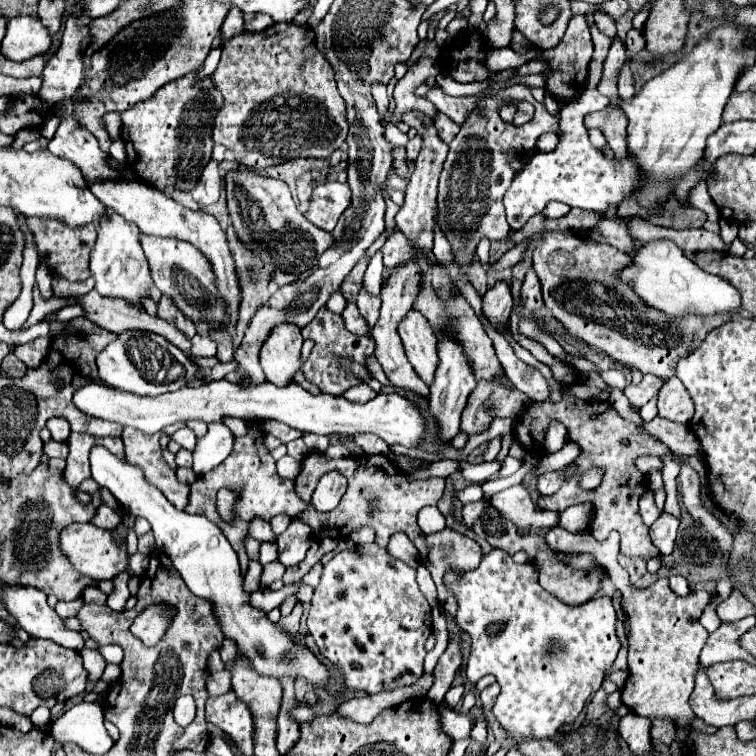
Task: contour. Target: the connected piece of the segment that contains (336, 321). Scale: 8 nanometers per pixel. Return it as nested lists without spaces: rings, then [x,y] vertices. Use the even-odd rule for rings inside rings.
[[[326,306],[320,308],[320,312],[316,314],[316,318],[306,326],[306,330],[302,330],[304,340],[312,340],[314,348],[308,356],[308,360],[302,366],[304,378],[312,384],[316,384],[324,394],[344,394],[348,388],[360,384],[362,380],[356,378],[352,374],[350,368],[344,368],[344,364],[338,362],[340,356],[346,356],[362,366],[366,366],[366,360],[374,354],[374,340],[372,338],[364,338],[364,336],[354,336],[346,330],[342,316],[330,312]]]

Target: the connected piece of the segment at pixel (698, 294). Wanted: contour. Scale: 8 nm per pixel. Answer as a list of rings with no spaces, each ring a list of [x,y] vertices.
[[[656,240],[636,248],[632,254],[634,264],[620,272],[620,280],[632,284],[632,290],[640,294],[644,302],[650,306],[668,312],[670,316],[682,316],[686,312],[696,316],[710,316],[716,312],[728,312],[740,308],[740,294],[732,284],[720,280],[720,276],[712,276],[692,264],[684,252],[670,240]]]

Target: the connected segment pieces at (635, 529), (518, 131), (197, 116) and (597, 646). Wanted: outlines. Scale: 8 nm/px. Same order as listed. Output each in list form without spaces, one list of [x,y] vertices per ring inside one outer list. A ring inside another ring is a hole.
[[[564,394],[562,400],[556,404],[552,400],[532,402],[530,408],[526,408],[516,420],[516,428],[514,428],[516,442],[522,444],[522,448],[528,450],[530,454],[540,456],[544,452],[544,448],[542,448],[544,438],[546,438],[546,432],[548,432],[548,426],[552,420],[558,420],[566,426],[568,440],[578,444],[580,454],[574,460],[576,472],[564,480],[562,488],[556,494],[538,498],[538,508],[562,512],[574,504],[590,504],[592,506],[592,522],[590,522],[588,530],[596,540],[602,540],[612,530],[616,530],[620,534],[620,554],[644,558],[644,560],[656,558],[658,548],[652,544],[648,526],[642,522],[640,510],[638,510],[638,500],[646,494],[648,484],[646,484],[644,474],[638,472],[634,460],[638,456],[660,456],[662,458],[666,454],[672,454],[670,448],[664,442],[660,442],[656,436],[648,434],[644,428],[638,428],[634,422],[624,420],[610,406],[610,402],[584,402],[584,400],[576,400],[568,394]],[[622,440],[630,440],[630,444],[624,446]],[[594,466],[600,466],[606,470],[604,480],[600,484],[600,490],[584,492],[578,488],[578,480],[586,470],[590,470]]]
[[[524,84],[500,90],[494,96],[480,100],[476,108],[478,110],[472,110],[468,122],[452,140],[452,148],[444,162],[444,172],[438,186],[440,224],[464,274],[470,268],[468,260],[472,258],[482,236],[488,236],[490,240],[502,240],[510,234],[502,196],[508,190],[508,184],[512,184],[512,176],[516,176],[516,172],[520,172],[520,168],[524,168],[524,164],[528,164],[528,160],[534,156],[538,136],[544,132],[560,130],[560,118],[550,114],[544,104],[536,102],[530,88]],[[508,100],[532,102],[532,106],[536,108],[534,118],[522,126],[504,122],[498,114],[498,108],[504,106]],[[480,112],[484,112],[484,116],[480,116]]]
[[[196,72],[164,84],[156,96],[134,104],[122,118],[122,140],[126,144],[126,166],[130,166],[142,182],[158,188],[164,194],[172,190],[190,192],[202,172],[202,162],[210,162],[212,154],[212,120],[220,110],[222,96],[216,92],[212,80],[204,84],[192,84]]]
[[[494,550],[486,554],[480,566],[458,578],[456,572],[446,576],[448,590],[458,598],[456,624],[470,634],[472,650],[466,662],[468,680],[480,680],[486,674],[494,674],[500,684],[500,694],[492,706],[492,714],[506,732],[508,746],[518,746],[522,740],[552,738],[560,728],[572,724],[582,712],[586,700],[600,690],[606,670],[614,664],[622,646],[616,636],[616,610],[606,596],[594,598],[582,606],[562,604],[538,584],[536,564],[516,564],[506,552]],[[492,622],[506,622],[500,636],[490,638],[486,626]]]

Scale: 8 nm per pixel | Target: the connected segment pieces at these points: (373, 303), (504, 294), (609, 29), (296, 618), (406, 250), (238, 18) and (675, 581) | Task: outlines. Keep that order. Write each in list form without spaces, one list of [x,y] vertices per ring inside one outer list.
[[[360,288],[358,292],[358,298],[356,298],[356,304],[360,308],[360,314],[366,318],[366,322],[370,324],[370,328],[376,324],[378,320],[378,310],[380,310],[380,298],[366,292],[366,288]]]
[[[498,282],[494,288],[488,288],[482,298],[482,314],[496,332],[504,332],[510,328],[512,306],[512,294],[506,282]]]
[[[596,14],[596,16],[594,16],[594,22],[596,22],[598,30],[600,30],[602,34],[610,36],[610,38],[612,38],[612,32],[616,32],[614,18],[610,18],[610,16],[606,16],[606,14]]]
[[[296,604],[292,614],[286,616],[286,618],[280,618],[280,626],[282,626],[282,632],[288,632],[292,638],[298,636],[298,626],[300,626],[300,618],[302,618],[302,604]]]
[[[402,232],[392,234],[386,240],[382,252],[384,252],[384,266],[388,266],[388,268],[396,268],[396,266],[408,264],[408,262],[418,260],[420,256],[424,256],[424,252],[418,246],[410,244],[408,238]]]
[[[232,8],[232,10],[228,12],[228,16],[226,16],[224,24],[222,24],[224,38],[228,40],[228,36],[234,36],[236,32],[244,32],[242,24],[244,24],[244,12],[240,14],[240,12],[236,12],[236,8]]]
[[[672,576],[672,578],[670,578],[670,588],[672,588],[678,596],[688,596],[688,594],[690,594],[690,586],[688,586],[686,578],[682,578],[682,576]]]

